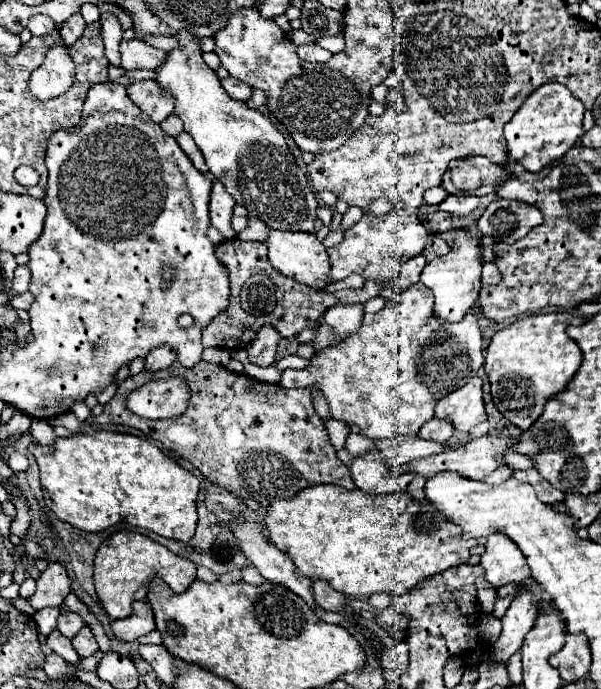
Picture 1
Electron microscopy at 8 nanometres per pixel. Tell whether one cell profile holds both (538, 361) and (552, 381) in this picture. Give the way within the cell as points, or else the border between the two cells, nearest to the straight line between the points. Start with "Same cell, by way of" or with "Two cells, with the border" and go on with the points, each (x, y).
Same cell, by way of (545, 372)

